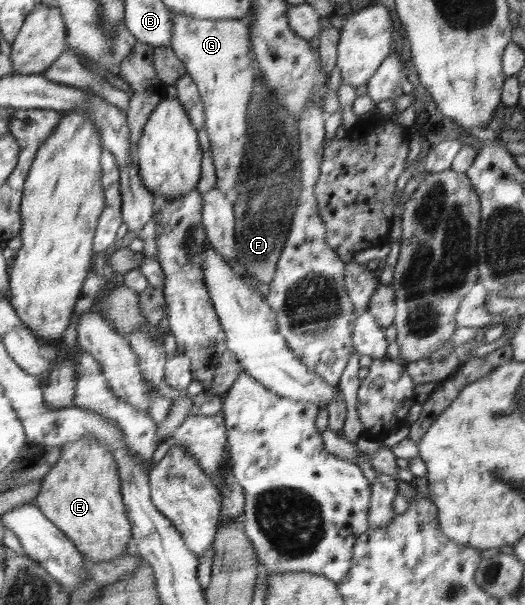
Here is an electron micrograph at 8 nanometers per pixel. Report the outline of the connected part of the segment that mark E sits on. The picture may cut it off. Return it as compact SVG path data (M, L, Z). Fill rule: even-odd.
M86 435L78 441L64 443L60 448L62 448L60 459L48 471L48 475L44 475L40 491L32 502L42 510L42 513L55 527L58 527L59 531L74 542L75 548L82 552L86 559L94 563L102 563L128 553L129 548L133 548L132 527L126 515L118 465L116 465L112 451L104 443L98 443L92 435Z

